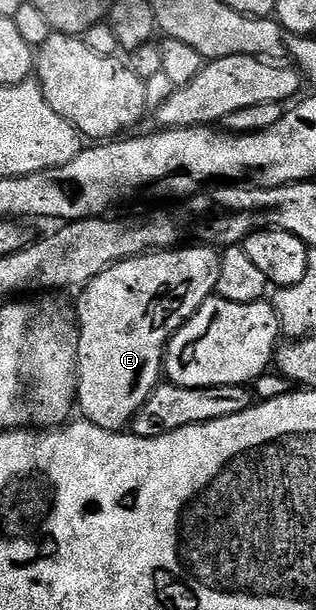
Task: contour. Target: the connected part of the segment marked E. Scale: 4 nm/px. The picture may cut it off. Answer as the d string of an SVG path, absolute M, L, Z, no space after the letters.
M181 245L169 247L167 251L149 251L147 255L136 255L133 259L123 259L104 271L98 273L79 292L80 304L74 310L74 319L78 324L76 336L76 403L78 411L82 414L83 422L98 425L98 429L123 432L131 424L138 409L150 397L150 393L161 382L162 368L164 365L164 353L168 350L168 340L172 334L183 325L189 317L197 311L206 300L213 298L216 282L218 281L218 269L220 268L220 251L211 245Z

